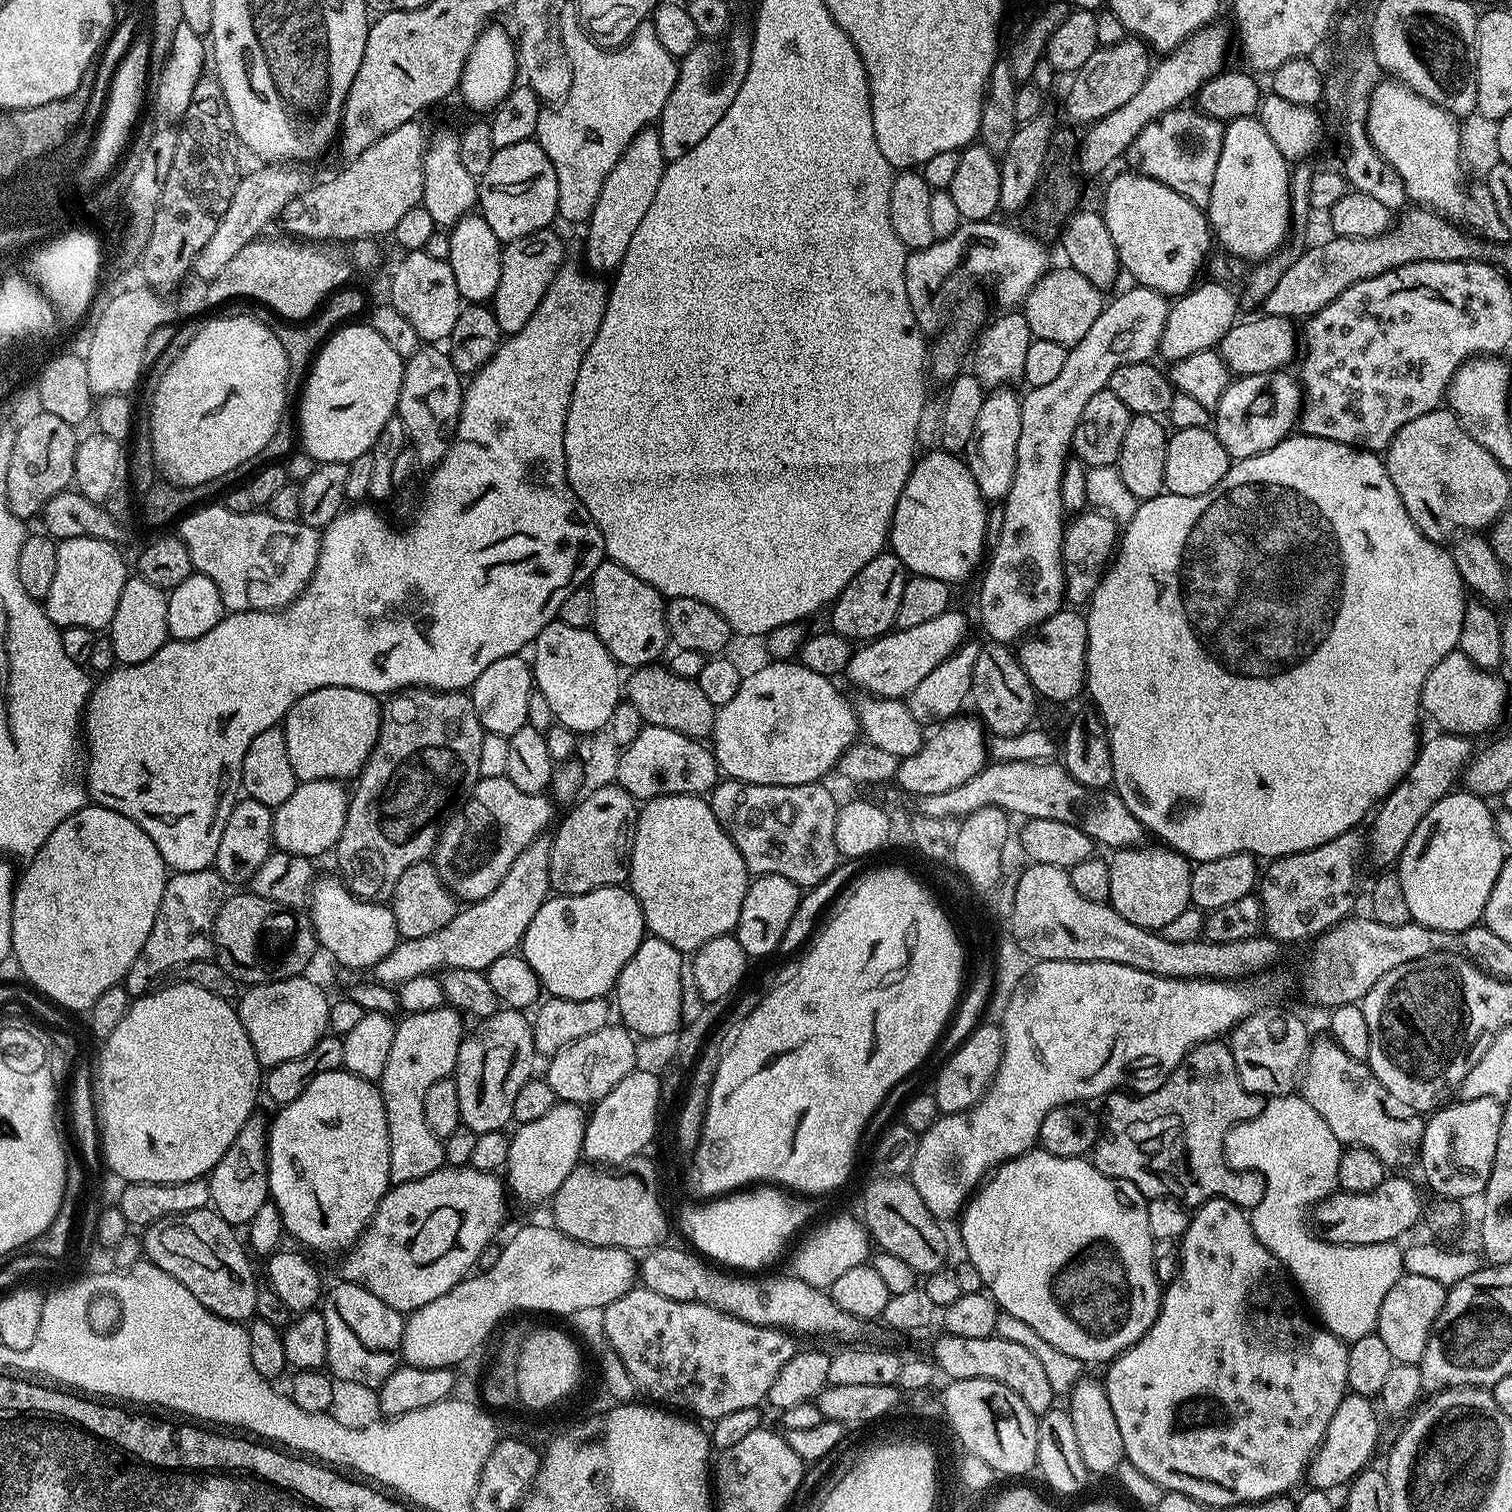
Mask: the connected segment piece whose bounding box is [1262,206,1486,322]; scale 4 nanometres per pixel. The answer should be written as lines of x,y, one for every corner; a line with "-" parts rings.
1412,206
1407,209
1403,213
1404,217
1397,219
1395,223
1393,223
1392,227
1388,229
1388,231
1384,232
1380,236
1375,236
1374,238
1346,238
1345,236
1332,236
1328,238
1328,241
1325,244
1316,244
1314,243
1311,246
1308,246
1305,250
1305,253
1299,258
1298,262
1295,262
1288,270
1282,273
1282,275
1278,278
1278,286
1274,286
1274,290
1270,290
1270,294
1267,298
1265,298
1262,308
1265,313
1269,316
1281,316
1282,318
1286,318
1287,320
1293,322
1303,321
1305,318
1310,316
1315,316
1318,310
1322,310
1327,306
1330,302
1334,300
1342,292
1342,290
1346,290
1350,286
1354,286
1358,282
1362,282
1366,278
1374,278
1378,274
1384,274
1389,272
1390,270
1394,270
1398,266
1406,266
1410,262
1458,262
1459,260
1484,260
1486,254
1484,254
1483,250
1480,249
1481,241
1477,239
1475,235
1467,236
1466,233
1460,229
1461,225
1459,223
1453,222
1443,216
1438,212
1433,212
1431,208
1425,208
1423,206

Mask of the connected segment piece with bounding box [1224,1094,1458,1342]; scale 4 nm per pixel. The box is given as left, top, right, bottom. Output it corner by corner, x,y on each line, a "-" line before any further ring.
1299,1094
1271,1097
1265,1103
1262,1114
1258,1114
1253,1120
1234,1125
1224,1139
1224,1157
1228,1165
1241,1172
1256,1172
1266,1182
1262,1202
1258,1202
1258,1206
1250,1212
1252,1229
1258,1242
1262,1242
1262,1246
1266,1246
1266,1250
1270,1250
1270,1254
1274,1254
1280,1260
1289,1277
1294,1281
1295,1287
1301,1293
1304,1291
1308,1295
1309,1302
1316,1307
1315,1315
1319,1323
1329,1328
1340,1340
1351,1342
1375,1333
1378,1310
1382,1310
1382,1298
1390,1294
1390,1286
1394,1286
1394,1282
1398,1282
1405,1273
1409,1276
1434,1278
1439,1284
1448,1286
1457,1279
1458,1272
1455,1272
1455,1254
1436,1242
1412,1244
1405,1250
1403,1256
1399,1248
1401,1245
1396,1242
1334,1244
1313,1231
1310,1227
1312,1209
1337,1191
1341,1151
1340,1140
1334,1138
1330,1126
1326,1126
1318,1110
1314,1110
1314,1106
1310,1106
1310,1102
1306,1102

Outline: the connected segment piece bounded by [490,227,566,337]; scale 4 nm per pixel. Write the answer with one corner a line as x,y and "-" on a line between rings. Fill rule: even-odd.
546,227
532,236
510,240
503,245
500,253
502,278
498,278
498,290
492,295
490,307
494,318
498,318
498,326
505,337
520,332
526,326
526,322
530,322
546,290
566,263
564,240
552,231
551,227

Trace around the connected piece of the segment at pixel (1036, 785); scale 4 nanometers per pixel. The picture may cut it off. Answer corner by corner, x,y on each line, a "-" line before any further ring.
999,761
985,763
974,778
942,794
926,794
915,801
915,811
931,819
968,818
979,808
1001,808
1029,819
1054,819
1074,825
1110,850
1137,847
1146,829
1132,814
1119,795
1111,789
1086,789
1061,763
1045,761

